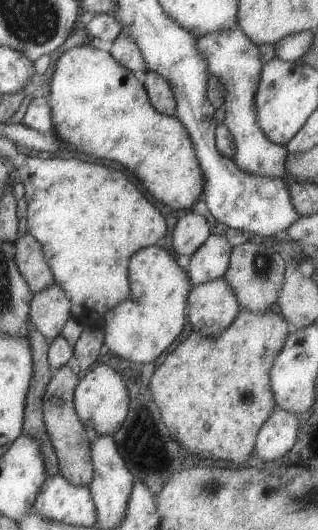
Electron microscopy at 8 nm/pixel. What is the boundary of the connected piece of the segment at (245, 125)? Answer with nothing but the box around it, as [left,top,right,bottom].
[196,26,288,179]

